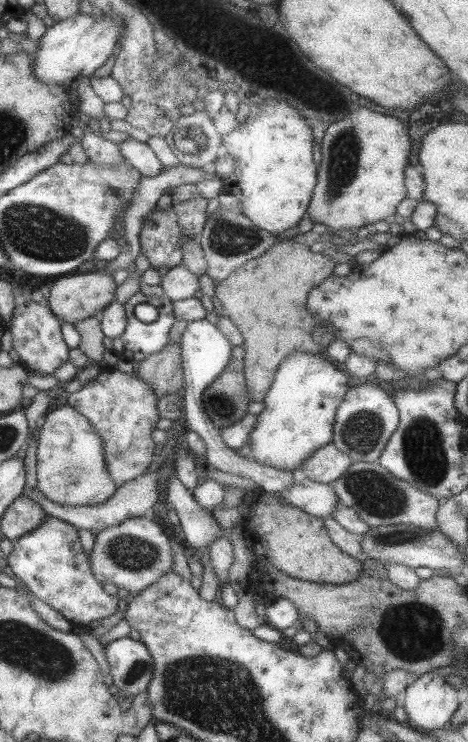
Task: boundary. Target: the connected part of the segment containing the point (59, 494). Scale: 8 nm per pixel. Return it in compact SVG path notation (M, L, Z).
M66 405L42 418L38 442L38 486L42 496L66 506L94 506L106 502L117 485L111 478L104 459L104 442L88 418Z

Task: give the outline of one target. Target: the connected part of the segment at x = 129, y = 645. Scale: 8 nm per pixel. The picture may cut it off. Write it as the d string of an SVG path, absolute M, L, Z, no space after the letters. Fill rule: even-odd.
M129 636L112 640L105 646L105 652L114 685L120 692L133 696L148 690L154 663L142 640L133 640Z

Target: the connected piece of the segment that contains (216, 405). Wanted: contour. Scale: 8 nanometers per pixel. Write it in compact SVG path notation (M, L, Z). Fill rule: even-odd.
M234 345L228 366L202 394L206 414L216 428L234 425L248 415L251 398L246 394L244 346Z

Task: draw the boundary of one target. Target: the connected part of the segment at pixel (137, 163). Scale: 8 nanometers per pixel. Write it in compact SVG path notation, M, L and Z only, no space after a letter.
M127 138L120 142L119 149L127 162L140 171L143 176L156 176L162 171L162 163L147 142Z

